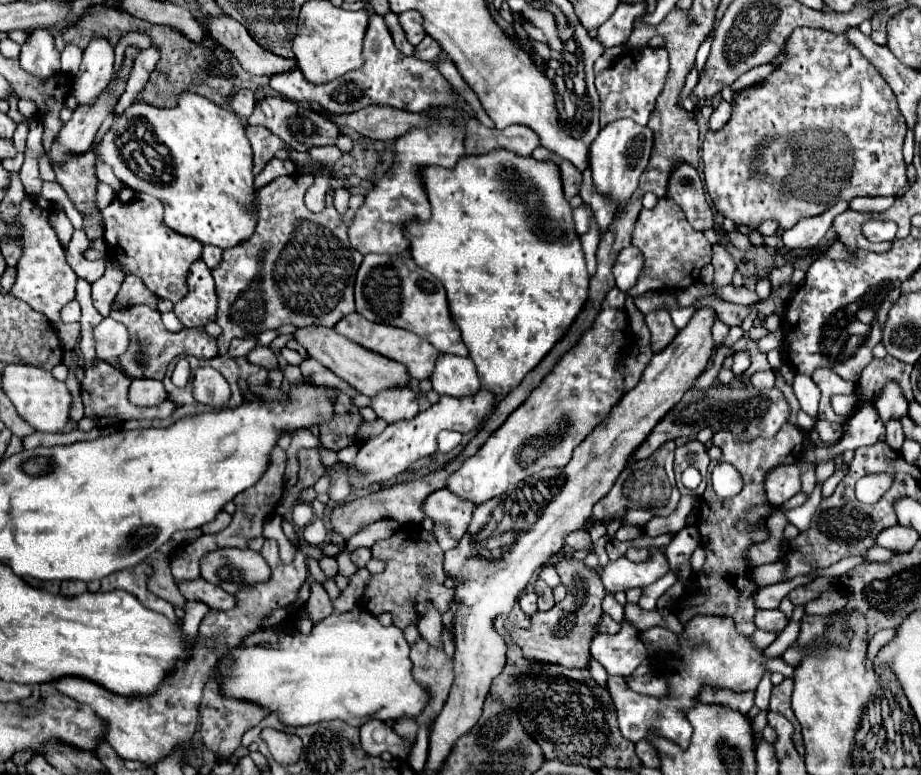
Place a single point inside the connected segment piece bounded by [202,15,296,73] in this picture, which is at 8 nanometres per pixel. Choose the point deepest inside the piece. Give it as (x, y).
(230, 34)

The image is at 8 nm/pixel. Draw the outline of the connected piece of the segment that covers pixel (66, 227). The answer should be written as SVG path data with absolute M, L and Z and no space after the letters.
M54 209L54 215L50 215L50 223L52 223L52 227L54 227L54 231L56 231L60 243L62 243L64 247L68 247L74 229L72 229L72 223L70 223L70 219L66 217L66 213L64 213L62 209Z

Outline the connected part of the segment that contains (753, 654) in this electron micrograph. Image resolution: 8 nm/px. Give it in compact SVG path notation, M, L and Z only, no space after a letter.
M698 615L692 621L684 625L684 635L680 639L680 651L670 657L676 665L676 671L670 673L668 685L670 685L670 697L666 699L654 699L640 693L632 693L632 689L626 685L620 677L608 679L608 691L612 695L612 701L616 705L620 733L628 741L636 743L648 735L648 731L656 731L656 735L666 737L680 747L688 747L692 727L682 715L686 709L694 707L694 697L698 695L700 687L704 683L714 687L724 687L732 691L755 691L760 683L762 673L778 671L784 677L794 675L794 667L788 665L784 659L766 659L760 649L750 645L750 637L738 635L734 631L734 621L714 615Z

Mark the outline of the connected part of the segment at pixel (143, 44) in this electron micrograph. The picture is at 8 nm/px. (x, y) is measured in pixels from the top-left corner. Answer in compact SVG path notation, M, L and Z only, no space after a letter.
M130 32L123 36L114 48L115 63L112 78L114 78L115 72L121 67L122 61L125 57L126 48L130 45L138 47L141 51L150 47L151 41L149 36L145 33Z

